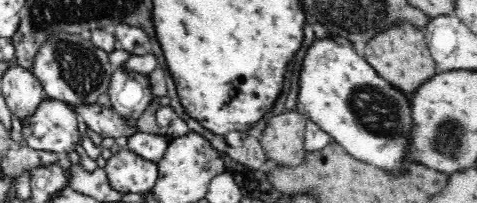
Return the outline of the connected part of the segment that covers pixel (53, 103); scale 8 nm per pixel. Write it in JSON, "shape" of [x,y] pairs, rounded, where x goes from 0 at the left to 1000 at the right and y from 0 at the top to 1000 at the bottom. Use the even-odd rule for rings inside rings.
{"shape":[[[94,488],[78,562],[67,571],[50,616],[46,665],[55,714],[67,734],[99,744],[113,764],[147,754],[161,734],[170,704],[172,655],[168,655],[168,586],[164,552],[151,537],[143,512],[128,498]]]}

